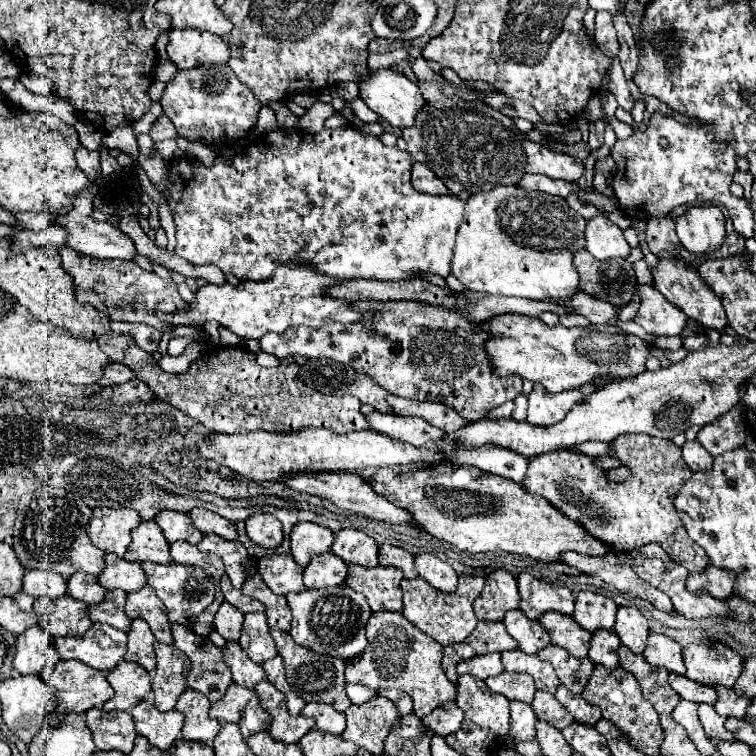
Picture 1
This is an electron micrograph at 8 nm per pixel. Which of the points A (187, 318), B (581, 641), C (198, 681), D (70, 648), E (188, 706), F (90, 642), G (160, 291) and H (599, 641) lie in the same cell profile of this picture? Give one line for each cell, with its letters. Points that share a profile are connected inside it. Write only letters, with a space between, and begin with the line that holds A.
A
B
C
D F
E
G
H

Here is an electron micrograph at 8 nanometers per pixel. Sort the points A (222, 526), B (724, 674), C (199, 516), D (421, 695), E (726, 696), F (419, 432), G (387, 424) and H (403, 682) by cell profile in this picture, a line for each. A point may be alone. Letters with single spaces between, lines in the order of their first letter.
A C
B
D H
E
F G

